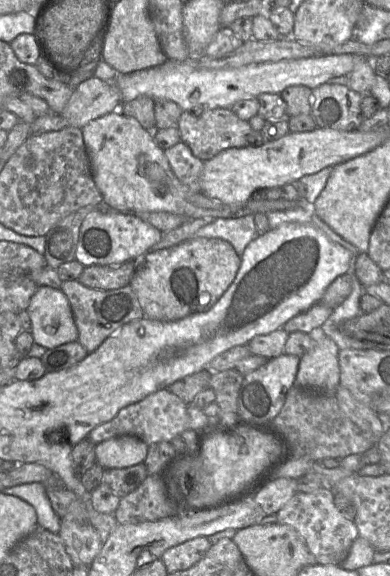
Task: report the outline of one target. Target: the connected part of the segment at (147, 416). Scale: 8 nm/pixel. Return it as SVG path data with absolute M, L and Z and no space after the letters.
M160 389L143 400L121 409L112 420L95 427L87 438L96 445L117 436L132 435L150 445L162 441L171 442L173 438L188 429L190 429L190 419L187 403L168 389Z

